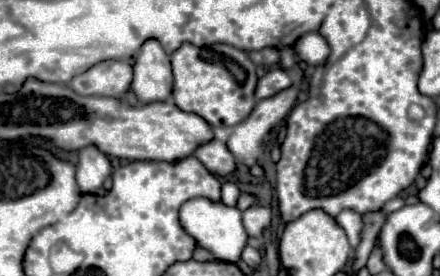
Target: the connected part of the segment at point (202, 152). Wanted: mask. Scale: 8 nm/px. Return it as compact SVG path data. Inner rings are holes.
M213 138L205 144L199 144L193 152L195 158L199 158L207 170L211 170L213 174L219 174L219 176L227 176L235 170L235 156L229 152L227 144Z

